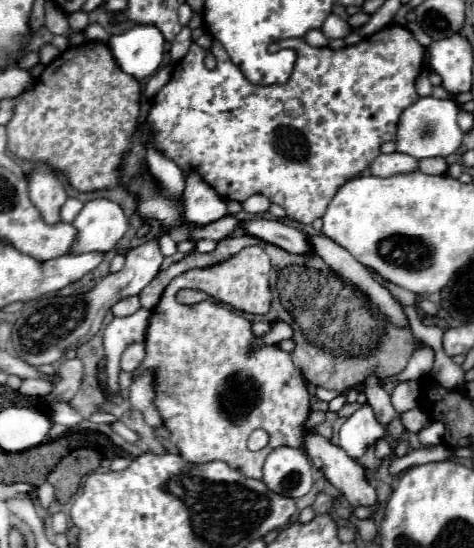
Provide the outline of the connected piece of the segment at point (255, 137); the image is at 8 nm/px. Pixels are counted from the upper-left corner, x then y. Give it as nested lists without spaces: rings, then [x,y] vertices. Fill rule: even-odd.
[[[387,25],[357,45],[343,49],[317,49],[303,39],[283,39],[271,43],[268,50],[274,53],[285,47],[293,47],[297,53],[291,79],[279,85],[277,91],[265,91],[265,85],[253,85],[247,77],[237,75],[237,67],[217,39],[213,39],[209,49],[217,59],[213,71],[205,67],[207,51],[193,43],[189,53],[179,61],[179,69],[175,65],[169,83],[153,97],[147,123],[157,149],[183,171],[195,167],[225,201],[245,201],[261,193],[269,197],[271,203],[281,205],[289,219],[313,223],[323,217],[335,189],[363,173],[381,153],[381,145],[395,139],[399,115],[415,103],[415,97],[419,99],[419,95],[415,95],[415,81],[423,71],[425,47],[401,25]]]

